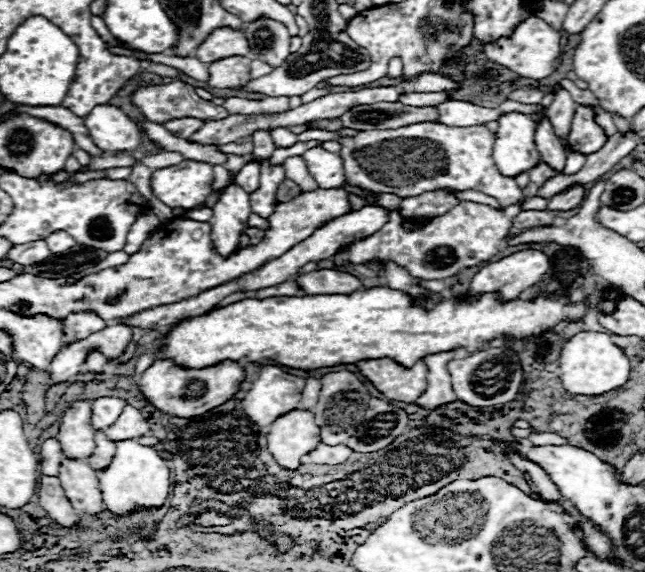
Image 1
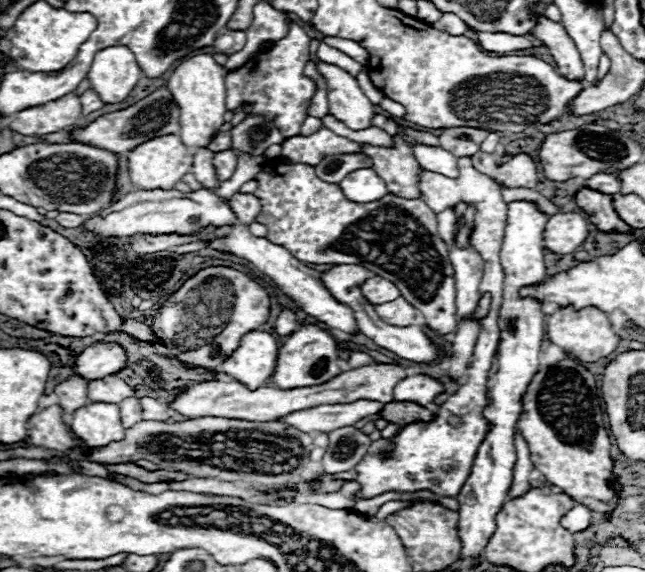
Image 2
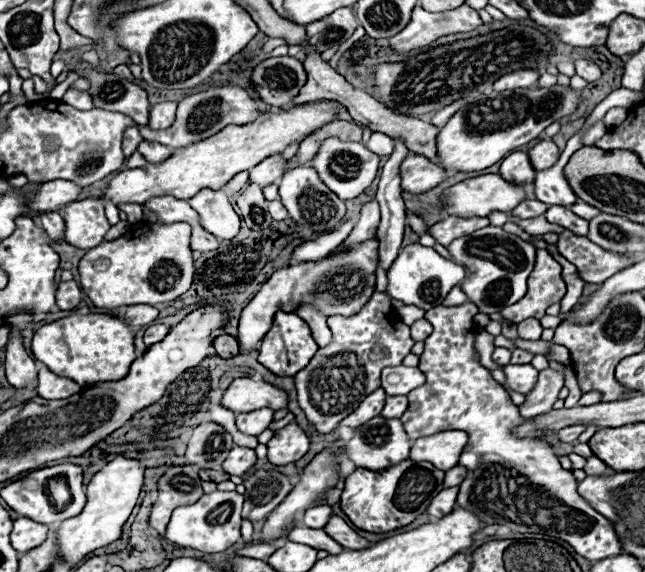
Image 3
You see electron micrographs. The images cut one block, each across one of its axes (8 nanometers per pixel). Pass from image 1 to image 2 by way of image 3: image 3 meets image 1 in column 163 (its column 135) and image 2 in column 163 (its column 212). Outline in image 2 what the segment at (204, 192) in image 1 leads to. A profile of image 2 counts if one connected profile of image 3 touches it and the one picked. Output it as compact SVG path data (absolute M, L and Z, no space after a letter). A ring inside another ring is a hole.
M166 134L166 136L160 136L160 138L152 138L152 140L136 146L136 150L128 152L130 180L138 188L148 188L148 190L164 188L164 190L170 190L190 170L192 158L194 158L194 148L184 146L178 134Z

